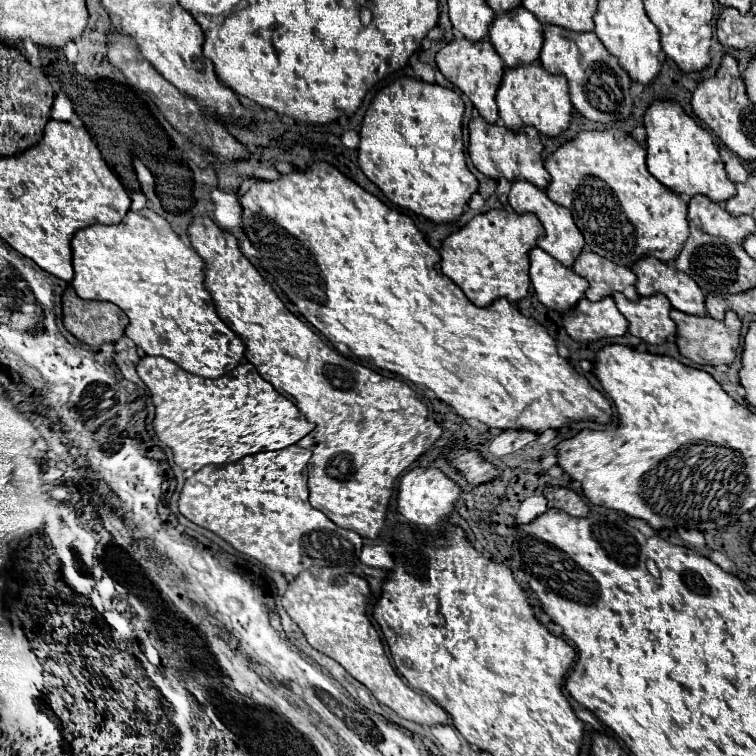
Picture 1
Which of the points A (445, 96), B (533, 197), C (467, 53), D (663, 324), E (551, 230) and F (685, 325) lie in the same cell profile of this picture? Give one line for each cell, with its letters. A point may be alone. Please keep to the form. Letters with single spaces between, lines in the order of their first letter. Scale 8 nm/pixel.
A
B E
C
D
F

